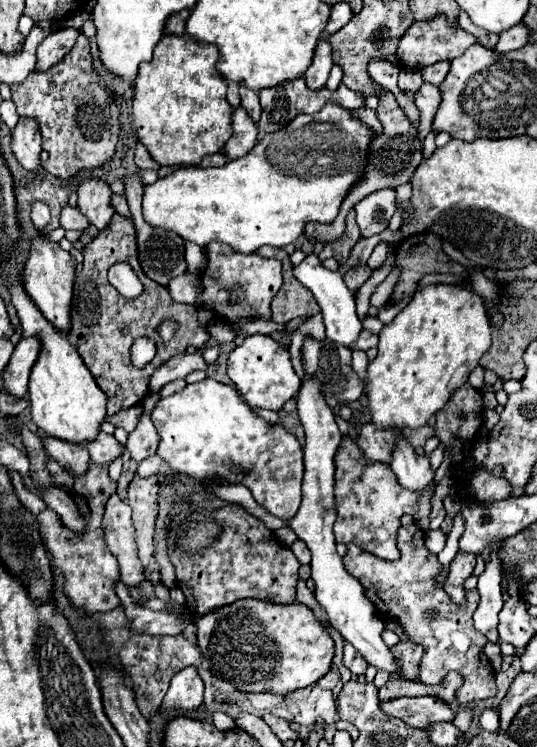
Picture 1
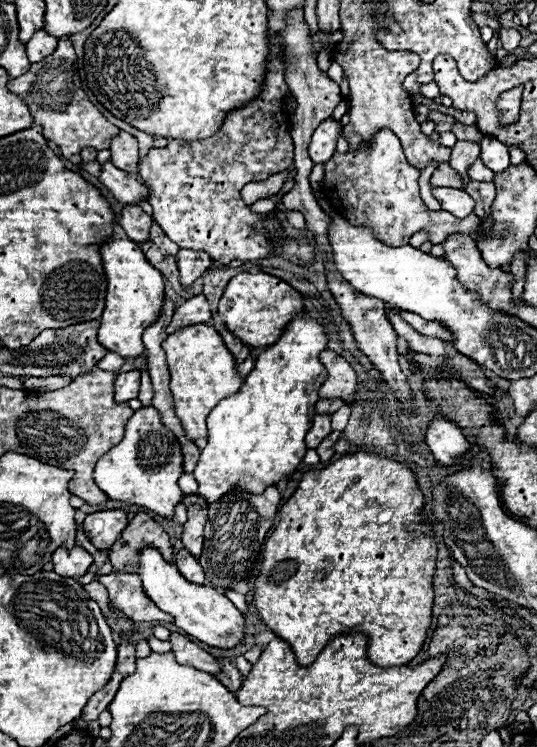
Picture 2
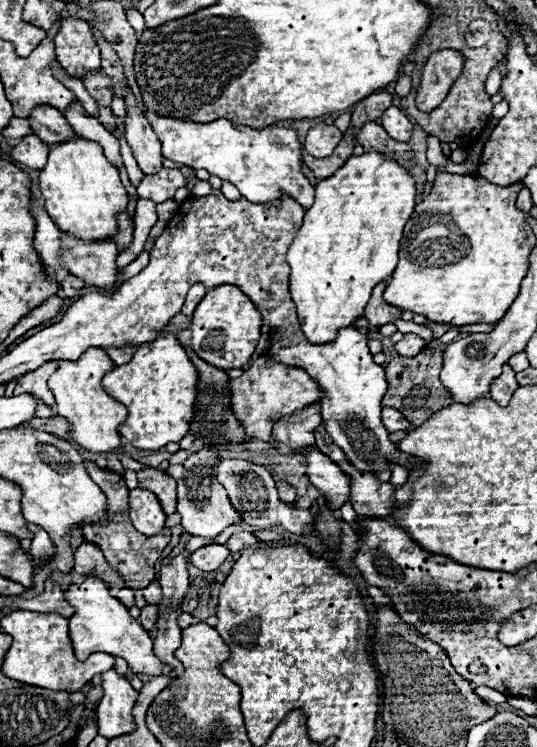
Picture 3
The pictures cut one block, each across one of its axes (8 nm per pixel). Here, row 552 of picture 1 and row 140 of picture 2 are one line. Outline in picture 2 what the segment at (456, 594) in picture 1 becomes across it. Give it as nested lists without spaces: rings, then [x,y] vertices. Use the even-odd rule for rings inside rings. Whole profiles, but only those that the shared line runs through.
[[[458,140],[452,146],[452,156],[450,156],[450,166],[462,176],[468,176],[468,166],[480,156],[480,144],[474,144],[470,140]]]

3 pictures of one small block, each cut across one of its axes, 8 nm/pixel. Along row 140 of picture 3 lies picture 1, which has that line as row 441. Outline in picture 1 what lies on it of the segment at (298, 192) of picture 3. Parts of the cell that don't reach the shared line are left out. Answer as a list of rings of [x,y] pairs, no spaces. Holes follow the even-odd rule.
[[[212,378],[188,384],[184,390],[156,404],[152,422],[160,434],[158,456],[162,456],[174,472],[188,474],[196,482],[218,476],[230,484],[244,484],[256,502],[282,520],[290,520],[298,512],[304,474],[302,446],[294,434],[282,426],[272,426],[252,412],[236,388]],[[232,464],[242,468],[242,472],[232,472]]]

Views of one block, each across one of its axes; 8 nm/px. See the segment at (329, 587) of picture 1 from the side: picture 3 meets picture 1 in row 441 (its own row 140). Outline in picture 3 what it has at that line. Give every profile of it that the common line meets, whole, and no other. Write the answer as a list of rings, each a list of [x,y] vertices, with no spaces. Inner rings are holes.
[[[316,126],[310,128],[304,142],[304,150],[314,158],[324,158],[334,152],[340,140],[342,140],[342,132],[336,126]]]

